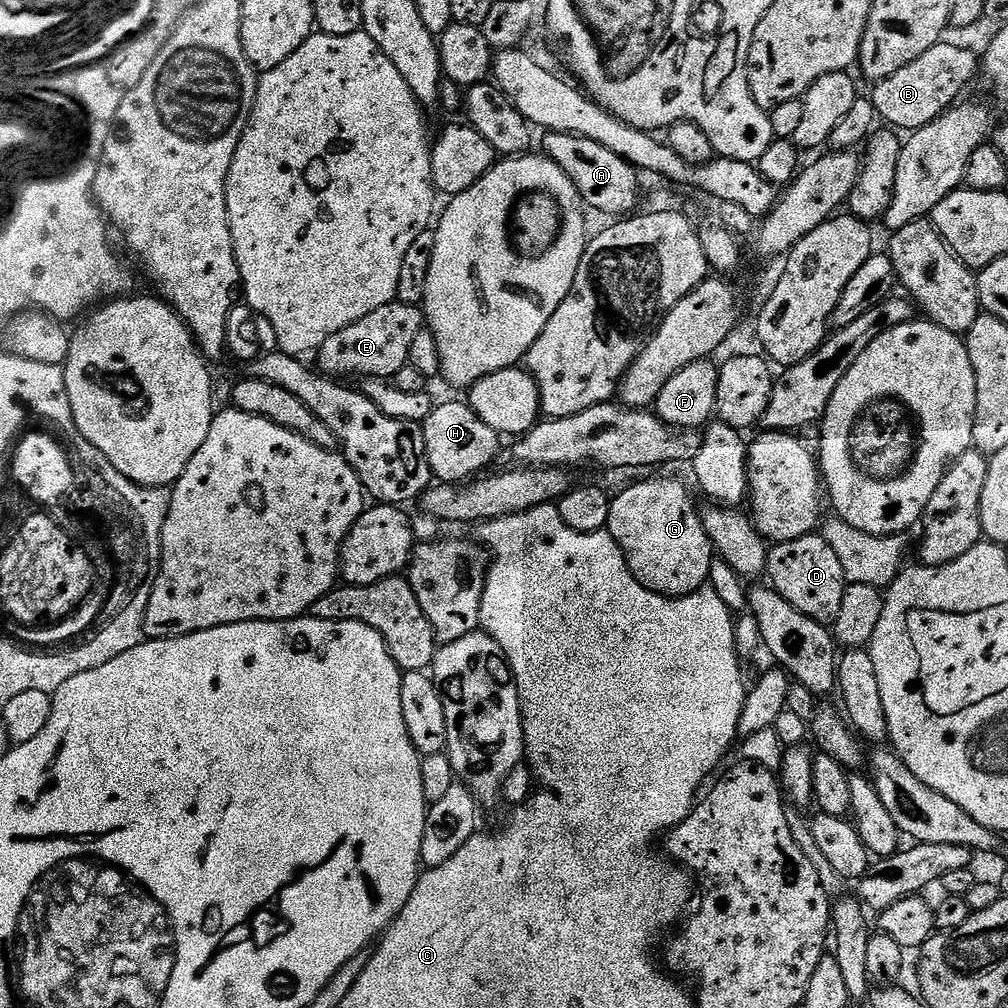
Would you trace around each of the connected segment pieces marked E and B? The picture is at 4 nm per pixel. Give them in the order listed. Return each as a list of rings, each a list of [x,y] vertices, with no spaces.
[[[393,302],[378,306],[378,310],[366,314],[366,318],[326,338],[318,350],[319,371],[329,378],[391,378],[409,363],[410,342],[414,342],[414,334],[421,332],[424,327],[424,313],[417,305]]]
[[[941,42],[926,50],[926,54],[918,54],[910,66],[902,66],[890,78],[875,81],[871,85],[870,99],[877,117],[885,125],[893,129],[905,128],[905,133],[911,134],[917,128],[934,122],[945,110],[957,103],[964,84],[978,76],[978,56],[968,48],[959,48],[956,44]]]

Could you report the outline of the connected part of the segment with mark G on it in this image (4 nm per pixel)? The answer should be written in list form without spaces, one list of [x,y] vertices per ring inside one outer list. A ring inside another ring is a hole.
[[[660,476],[657,480],[644,480],[641,484],[632,484],[611,497],[607,532],[618,542],[634,578],[642,582],[651,592],[663,596],[689,596],[709,583],[708,575],[712,572],[714,549],[712,540],[706,534],[701,509],[696,509],[688,488],[680,480],[671,480]]]

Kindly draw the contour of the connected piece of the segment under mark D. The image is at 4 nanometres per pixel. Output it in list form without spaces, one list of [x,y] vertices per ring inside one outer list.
[[[823,535],[773,543],[768,554],[766,580],[778,595],[794,606],[794,610],[802,610],[806,618],[814,618],[814,622],[825,626],[835,625],[838,610],[842,610],[846,581],[842,562],[838,562],[838,554],[830,550]]]

